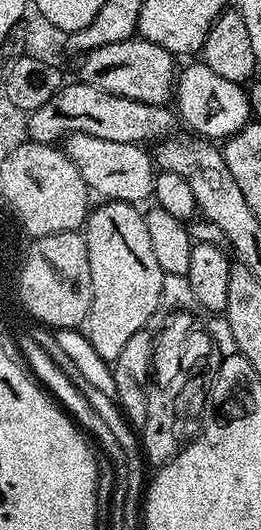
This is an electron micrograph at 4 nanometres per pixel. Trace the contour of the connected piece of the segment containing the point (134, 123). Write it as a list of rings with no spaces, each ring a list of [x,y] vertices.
[[[65,83],[42,107],[38,107],[33,113],[27,114],[28,135],[31,140],[41,141],[44,145],[63,142],[65,137],[71,133],[81,133],[82,135],[94,135],[98,139],[111,139],[113,143],[130,143],[131,145],[147,146],[151,143],[159,142],[161,139],[168,139],[172,133],[172,128],[178,125],[178,117],[171,108],[162,105],[151,105],[150,103],[138,103],[134,99],[126,99],[122,95],[110,95],[93,85],[83,83]]]

